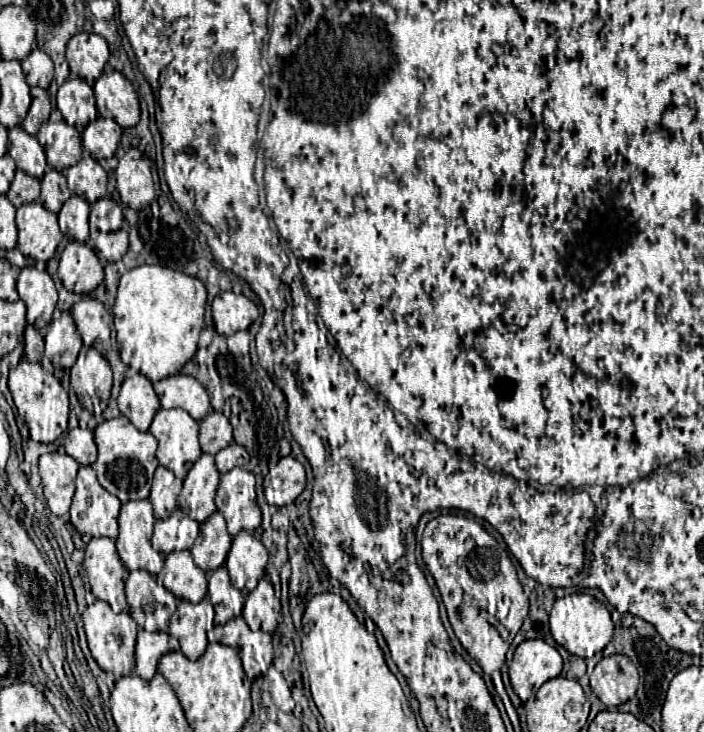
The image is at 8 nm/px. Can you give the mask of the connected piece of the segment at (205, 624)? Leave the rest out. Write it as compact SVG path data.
M208 597L201 602L181 601L169 623L169 635L181 645L187 659L199 659L207 649L207 629L213 629L214 607Z

